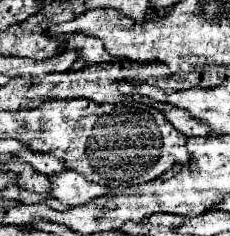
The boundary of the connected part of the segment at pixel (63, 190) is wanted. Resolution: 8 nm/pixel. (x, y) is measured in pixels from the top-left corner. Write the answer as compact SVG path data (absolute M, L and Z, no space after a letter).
M66 170L58 176L54 176L54 198L58 198L62 204L66 206L82 206L86 202L90 202L92 198L98 196L98 192L104 192L104 186L86 182L78 172L74 170Z

